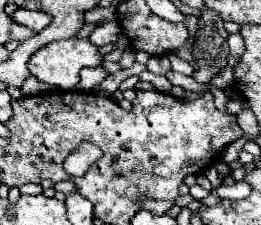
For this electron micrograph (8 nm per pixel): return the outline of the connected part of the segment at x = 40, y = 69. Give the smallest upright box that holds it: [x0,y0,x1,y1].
[28,40,104,90]

